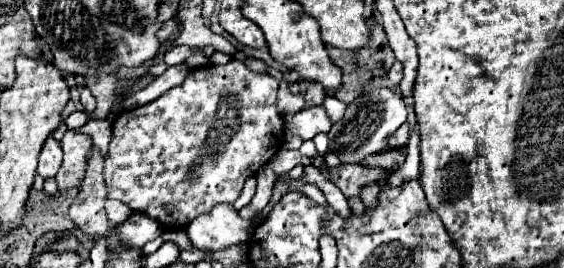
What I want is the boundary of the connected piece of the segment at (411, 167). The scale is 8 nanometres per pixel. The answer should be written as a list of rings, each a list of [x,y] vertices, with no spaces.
[[[411,132],[411,140],[409,140],[409,152],[407,152],[407,160],[403,162],[403,166],[395,172],[391,172],[389,182],[391,184],[401,184],[403,180],[419,180],[419,166],[421,166],[421,154],[419,154],[419,132]]]

